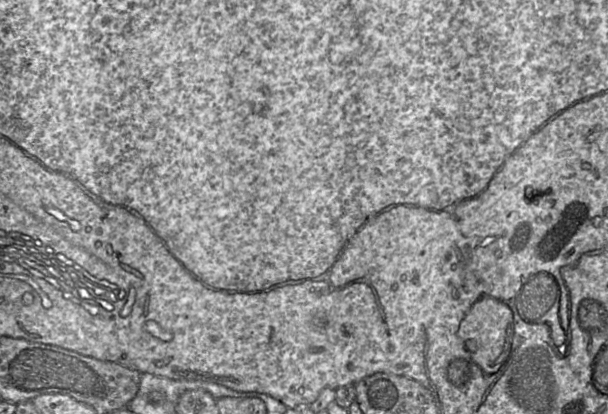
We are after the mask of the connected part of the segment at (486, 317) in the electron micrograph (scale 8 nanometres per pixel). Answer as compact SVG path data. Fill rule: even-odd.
M487 296L480 298L471 306L457 331L472 360L486 374L496 373L506 363L510 355L513 334L511 309L505 303Z

